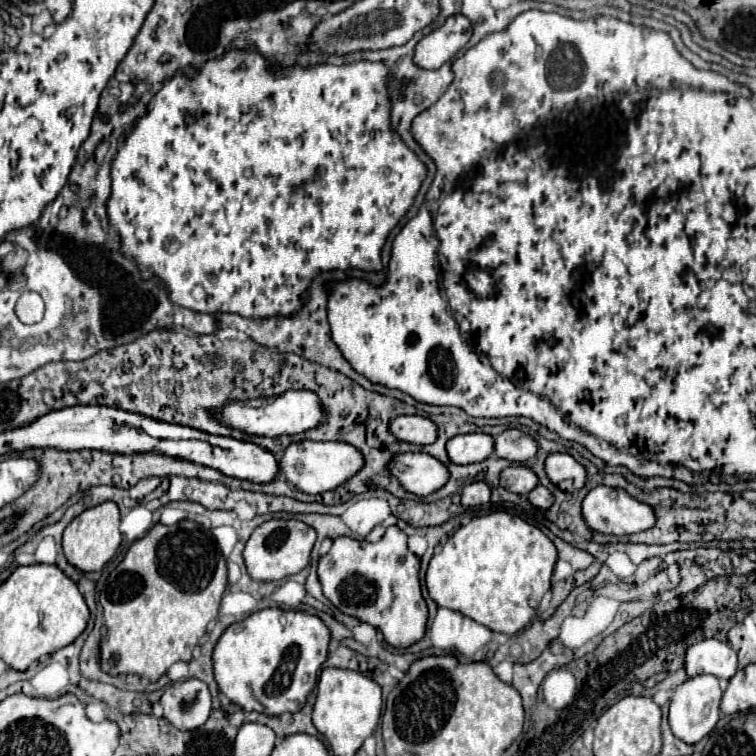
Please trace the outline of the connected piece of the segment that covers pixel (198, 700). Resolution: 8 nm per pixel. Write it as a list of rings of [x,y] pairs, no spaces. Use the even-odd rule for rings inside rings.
[[[184,680],[168,686],[160,698],[164,718],[178,730],[202,726],[212,710],[212,696],[202,680]]]

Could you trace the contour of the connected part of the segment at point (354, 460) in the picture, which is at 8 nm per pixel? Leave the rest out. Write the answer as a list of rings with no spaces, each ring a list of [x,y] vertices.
[[[296,442],[290,444],[280,458],[280,470],[298,490],[306,494],[322,494],[342,486],[346,480],[350,480],[350,476],[356,476],[362,470],[362,464],[362,452],[358,452],[358,448],[352,444],[342,442]]]

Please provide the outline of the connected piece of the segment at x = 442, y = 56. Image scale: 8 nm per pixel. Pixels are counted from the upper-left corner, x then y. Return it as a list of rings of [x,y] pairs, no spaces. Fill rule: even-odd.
[[[448,16],[446,22],[422,36],[414,48],[414,64],[426,70],[436,70],[448,62],[468,40],[472,24],[466,16]]]

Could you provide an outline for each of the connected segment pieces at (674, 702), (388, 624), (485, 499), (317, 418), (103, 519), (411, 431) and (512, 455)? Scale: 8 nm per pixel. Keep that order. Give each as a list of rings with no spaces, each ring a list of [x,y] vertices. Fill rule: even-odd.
[[[702,674],[702,676],[694,676],[688,678],[686,682],[682,682],[670,700],[670,728],[674,732],[674,736],[678,736],[680,740],[684,740],[686,744],[696,744],[698,740],[702,740],[718,722],[720,718],[720,698],[722,698],[722,690],[718,684],[716,676],[710,674]]]
[[[390,526],[376,544],[338,536],[330,552],[318,562],[318,580],[324,596],[340,612],[378,628],[390,646],[406,648],[424,636],[428,620],[418,570],[420,560],[412,560],[406,534],[398,526]]]
[[[474,482],[462,488],[462,506],[482,506],[490,502],[490,486]]]
[[[288,390],[280,396],[270,396],[270,398],[254,398],[254,400],[244,400],[244,402],[230,402],[226,404],[218,418],[238,430],[244,430],[248,434],[258,434],[258,436],[282,436],[282,434],[302,434],[312,428],[318,428],[322,420],[326,420],[326,410],[322,408],[322,402],[318,400],[316,392],[310,390]]]
[[[108,500],[108,502],[102,502],[94,508],[86,508],[64,530],[62,548],[64,548],[66,560],[82,572],[100,570],[116,554],[116,550],[122,542],[122,534],[120,534],[118,526],[120,526],[120,512],[118,512],[118,506],[114,502]]]
[[[398,416],[390,422],[390,432],[400,442],[432,444],[438,438],[438,426],[426,416]]]
[[[510,428],[496,438],[496,456],[510,462],[528,462],[538,454],[538,442],[522,430]]]

